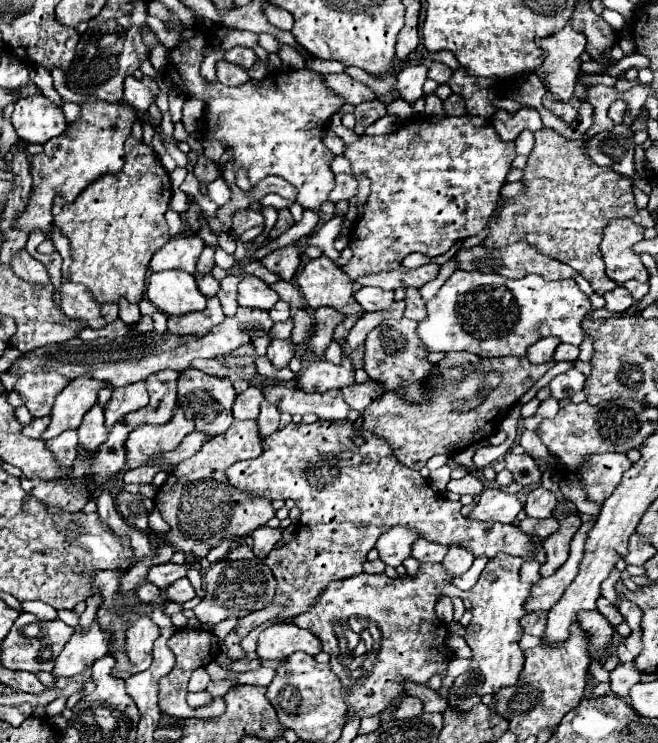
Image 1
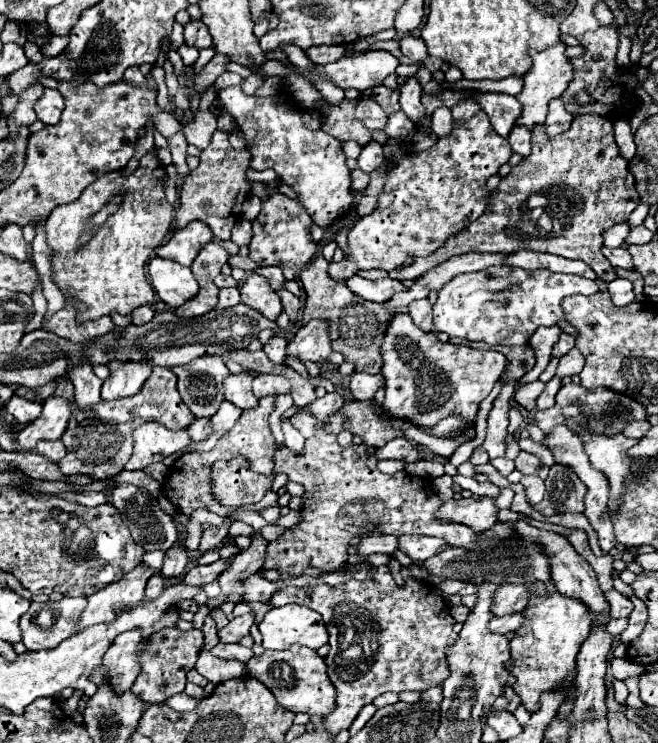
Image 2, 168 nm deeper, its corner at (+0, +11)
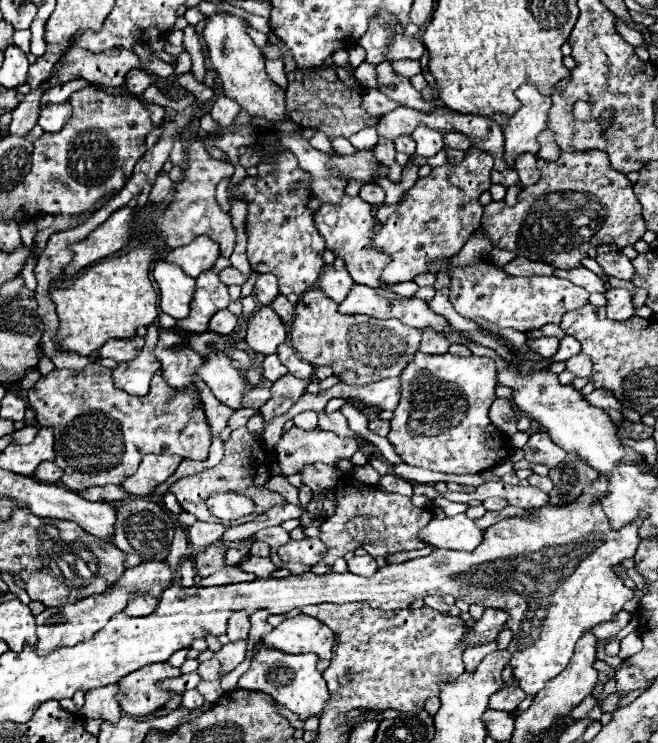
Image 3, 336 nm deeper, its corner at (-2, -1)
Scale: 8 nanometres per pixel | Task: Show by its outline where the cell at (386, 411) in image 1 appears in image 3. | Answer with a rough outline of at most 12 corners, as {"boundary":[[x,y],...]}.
{"boundary":[[293,426],[275,452],[281,476],[337,464],[359,444]]}

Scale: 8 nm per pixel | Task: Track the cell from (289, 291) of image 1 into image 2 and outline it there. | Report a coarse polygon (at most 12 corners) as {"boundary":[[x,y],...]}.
{"boundary":[[277,266],[257,268],[269,280],[273,290],[285,286],[285,276]]}

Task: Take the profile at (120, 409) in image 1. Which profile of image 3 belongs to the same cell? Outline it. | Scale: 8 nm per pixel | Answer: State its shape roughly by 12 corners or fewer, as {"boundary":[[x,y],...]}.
{"boundary":[[151,324],[141,354],[113,370],[119,390],[143,396],[161,368],[153,354],[157,326]]}

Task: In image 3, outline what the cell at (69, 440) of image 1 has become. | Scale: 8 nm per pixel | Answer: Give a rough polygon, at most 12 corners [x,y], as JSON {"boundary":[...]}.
{"boundary":[[43,462],[33,478],[45,484],[57,482],[63,470],[55,462]]}

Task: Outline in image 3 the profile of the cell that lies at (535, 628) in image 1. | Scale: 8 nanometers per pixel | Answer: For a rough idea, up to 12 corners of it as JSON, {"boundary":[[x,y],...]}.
{"boundary":[[497,642],[481,644],[463,652],[467,672],[475,672],[479,662],[497,650]]}

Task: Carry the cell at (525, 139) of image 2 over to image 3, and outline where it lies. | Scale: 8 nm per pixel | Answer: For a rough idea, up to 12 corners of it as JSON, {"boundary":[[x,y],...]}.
{"boundary":[[523,154],[515,162],[515,170],[523,186],[539,182],[537,158]]}

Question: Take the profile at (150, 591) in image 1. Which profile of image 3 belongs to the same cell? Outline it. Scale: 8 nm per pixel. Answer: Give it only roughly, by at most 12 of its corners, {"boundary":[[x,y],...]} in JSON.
{"boundary":[[135,596],[129,600],[127,616],[147,616],[157,608],[157,598]]}

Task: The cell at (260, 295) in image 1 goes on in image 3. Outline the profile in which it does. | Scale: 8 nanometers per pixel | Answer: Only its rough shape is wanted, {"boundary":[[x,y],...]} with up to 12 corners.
{"boundary":[[269,306],[247,320],[245,342],[265,356],[277,354],[285,326]]}

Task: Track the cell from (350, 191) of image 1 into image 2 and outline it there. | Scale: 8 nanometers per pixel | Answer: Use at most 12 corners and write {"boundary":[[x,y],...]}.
{"boundary":[[359,168],[351,172],[351,188],[355,192],[367,188],[369,174]]}

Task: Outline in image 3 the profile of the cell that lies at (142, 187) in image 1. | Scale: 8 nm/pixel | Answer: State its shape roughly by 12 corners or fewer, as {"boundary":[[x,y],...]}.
{"boundary":[[153,246],[53,288],[55,348],[95,356],[159,316]]}

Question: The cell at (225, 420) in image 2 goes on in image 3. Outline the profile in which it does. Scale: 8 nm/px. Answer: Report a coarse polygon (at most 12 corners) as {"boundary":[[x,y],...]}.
{"boundary":[[241,408],[231,416],[229,428],[235,430],[245,426],[255,412],[251,408]]}

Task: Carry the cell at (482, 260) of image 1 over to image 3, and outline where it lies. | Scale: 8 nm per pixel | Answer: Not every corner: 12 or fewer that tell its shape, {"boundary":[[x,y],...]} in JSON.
{"boundary":[[583,266],[559,270],[555,276],[571,280],[587,292],[605,292],[601,276]]}

